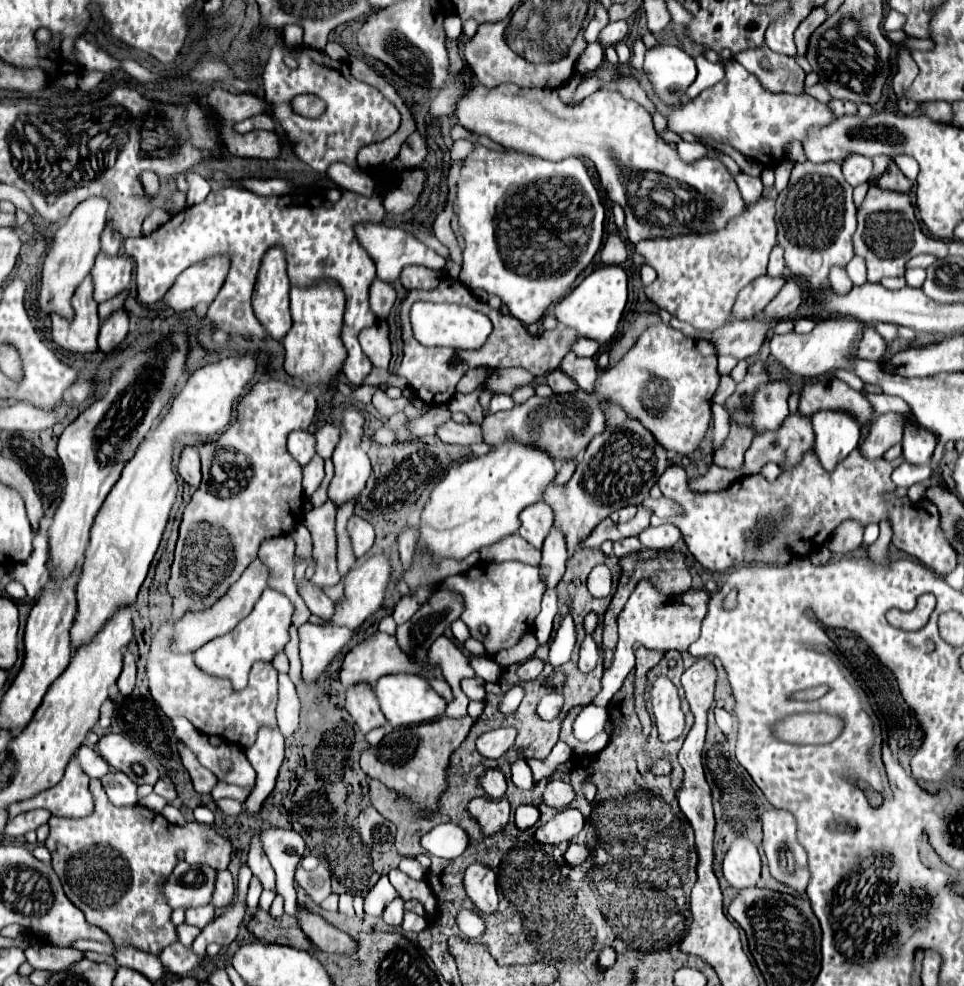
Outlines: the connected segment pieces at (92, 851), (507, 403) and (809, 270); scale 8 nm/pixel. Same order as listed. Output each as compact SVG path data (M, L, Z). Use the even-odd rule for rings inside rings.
M96 779L90 783L90 793L94 797L94 811L90 815L82 819L50 817L50 835L44 845L52 855L52 869L60 877L66 897L86 915L88 923L104 929L116 945L130 945L144 953L160 955L164 947L178 941L176 927L170 921L170 905L166 905L166 897L162 897L162 881L166 881L166 877L170 877L174 871L174 865L178 863L178 851L184 855L188 865L208 863L214 869L228 869L232 845L210 825L194 821L186 823L184 827L176 827L170 825L160 813L154 813L142 805L116 807L108 801L106 791Z
M496 395L490 405L488 405L488 413L496 413L496 411L506 411L506 409L512 409L514 407L514 401L510 395Z
M834 161L796 163L788 187L776 199L776 225L778 245L784 249L790 275L818 287L828 281L830 267L846 265L854 257L852 235L856 231L856 207L852 187L846 183L840 165Z

